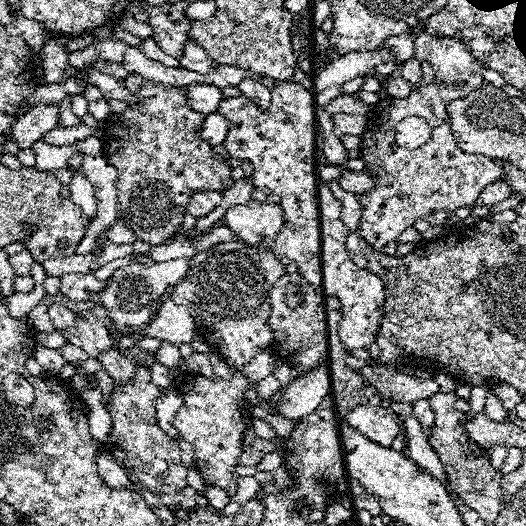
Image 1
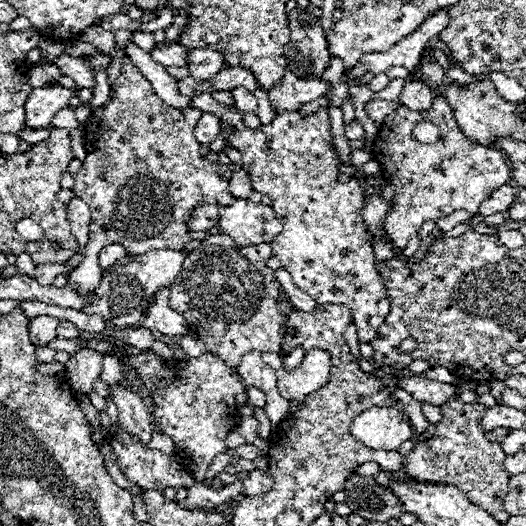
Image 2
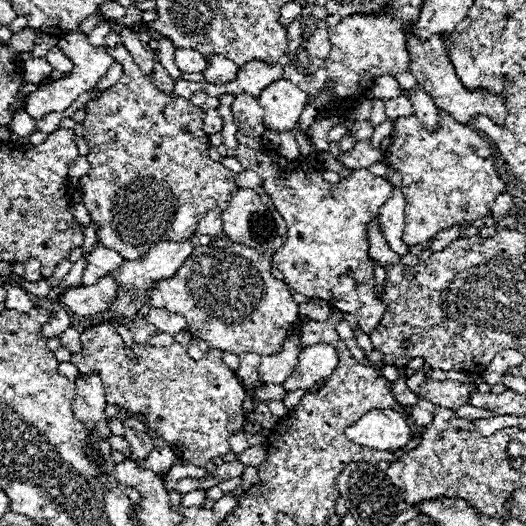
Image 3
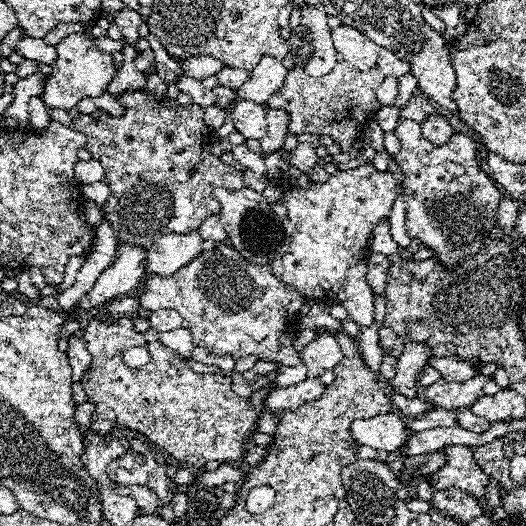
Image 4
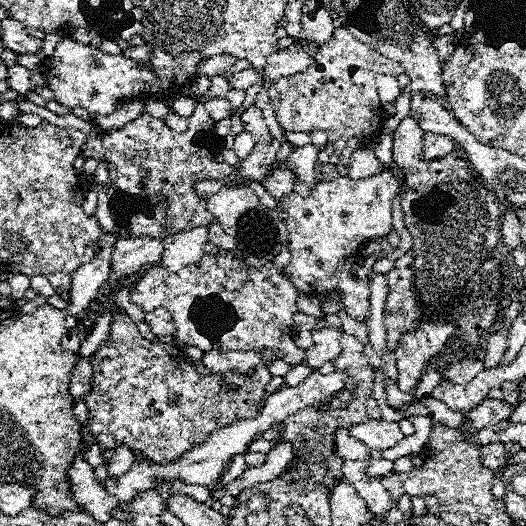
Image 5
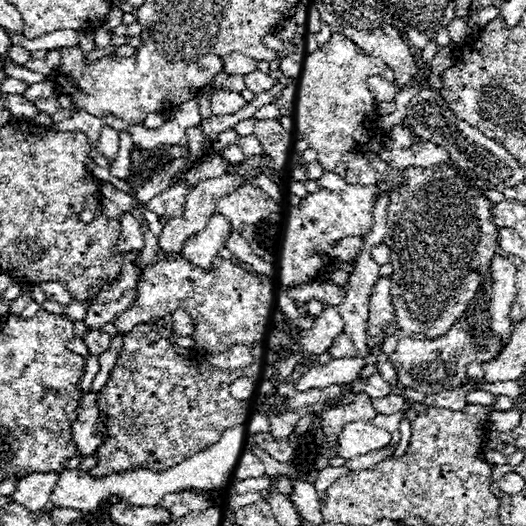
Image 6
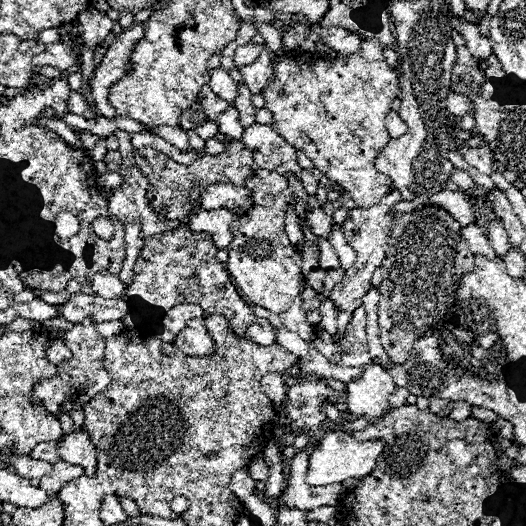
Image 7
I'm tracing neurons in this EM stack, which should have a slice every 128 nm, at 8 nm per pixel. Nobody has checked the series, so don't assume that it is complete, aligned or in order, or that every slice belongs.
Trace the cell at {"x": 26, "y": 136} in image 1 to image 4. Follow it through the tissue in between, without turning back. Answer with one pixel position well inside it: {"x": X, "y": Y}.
{"x": 83, "y": 72}

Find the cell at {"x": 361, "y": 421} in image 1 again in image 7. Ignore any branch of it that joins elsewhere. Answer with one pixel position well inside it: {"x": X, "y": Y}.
{"x": 340, "y": 457}

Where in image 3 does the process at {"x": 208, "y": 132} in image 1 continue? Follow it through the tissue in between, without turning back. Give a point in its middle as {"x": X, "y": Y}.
{"x": 212, "y": 123}

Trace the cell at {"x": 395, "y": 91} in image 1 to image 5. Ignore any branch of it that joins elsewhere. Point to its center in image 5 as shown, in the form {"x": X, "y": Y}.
{"x": 436, "y": 146}

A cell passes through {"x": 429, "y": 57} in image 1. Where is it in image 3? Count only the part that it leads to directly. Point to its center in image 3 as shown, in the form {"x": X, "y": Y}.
{"x": 449, "y": 178}

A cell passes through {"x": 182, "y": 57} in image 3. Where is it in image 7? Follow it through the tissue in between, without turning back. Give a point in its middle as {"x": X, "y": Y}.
{"x": 245, "y": 55}

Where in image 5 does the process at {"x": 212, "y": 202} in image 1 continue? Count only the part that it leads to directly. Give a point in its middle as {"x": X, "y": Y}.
{"x": 217, "y": 236}

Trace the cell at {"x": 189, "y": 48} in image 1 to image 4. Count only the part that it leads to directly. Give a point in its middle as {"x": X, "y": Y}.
{"x": 230, "y": 78}

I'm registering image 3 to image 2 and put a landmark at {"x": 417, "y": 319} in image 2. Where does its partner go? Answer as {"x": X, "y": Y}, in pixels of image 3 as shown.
{"x": 417, "y": 319}

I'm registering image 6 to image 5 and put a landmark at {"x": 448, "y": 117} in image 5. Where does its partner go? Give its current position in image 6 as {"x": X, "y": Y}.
{"x": 440, "y": 116}

